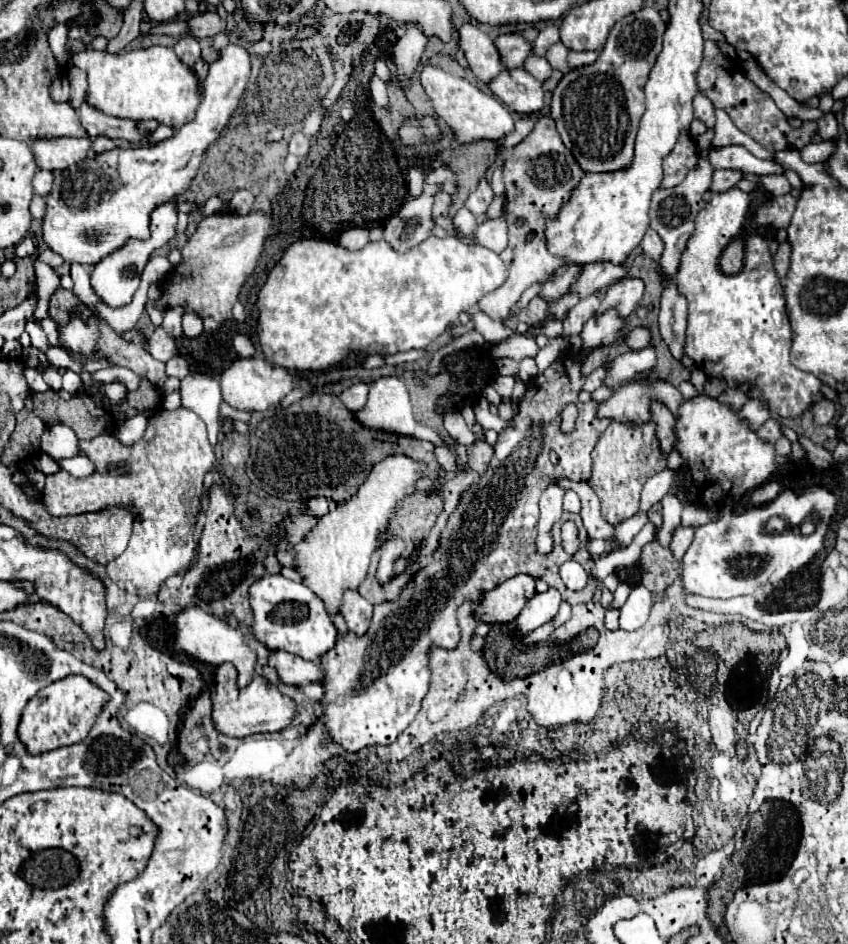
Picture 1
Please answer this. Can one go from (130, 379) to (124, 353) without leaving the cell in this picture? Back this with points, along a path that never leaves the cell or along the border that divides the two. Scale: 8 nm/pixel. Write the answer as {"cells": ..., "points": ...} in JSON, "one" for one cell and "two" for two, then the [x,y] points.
{"cells":"two","points":[[112,364],[125,367],[127,369],[131,369],[131,371],[134,371],[135,373],[139,374]]}

